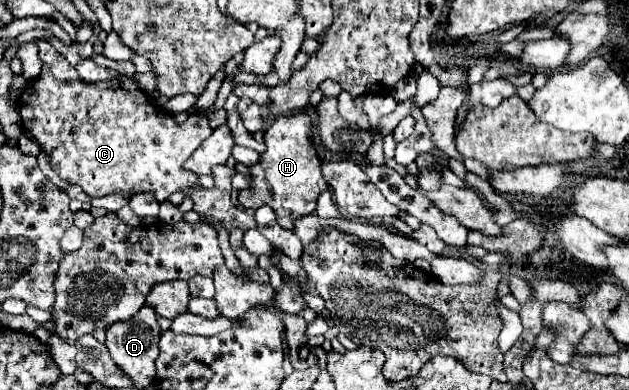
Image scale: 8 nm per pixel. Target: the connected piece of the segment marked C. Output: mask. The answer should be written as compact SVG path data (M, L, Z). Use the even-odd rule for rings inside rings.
M41 41L37 47L43 61L43 71L31 85L27 85L25 95L21 95L19 113L25 131L29 131L41 149L49 155L51 165L61 175L61 179L83 187L89 197L103 197L115 191L151 191L159 201L169 199L169 195L177 189L191 189L197 183L197 175L183 169L183 163L213 131L203 115L191 113L187 121L177 123L165 109L155 107L135 81L131 83L127 79L113 79L85 83L75 67L47 41Z

